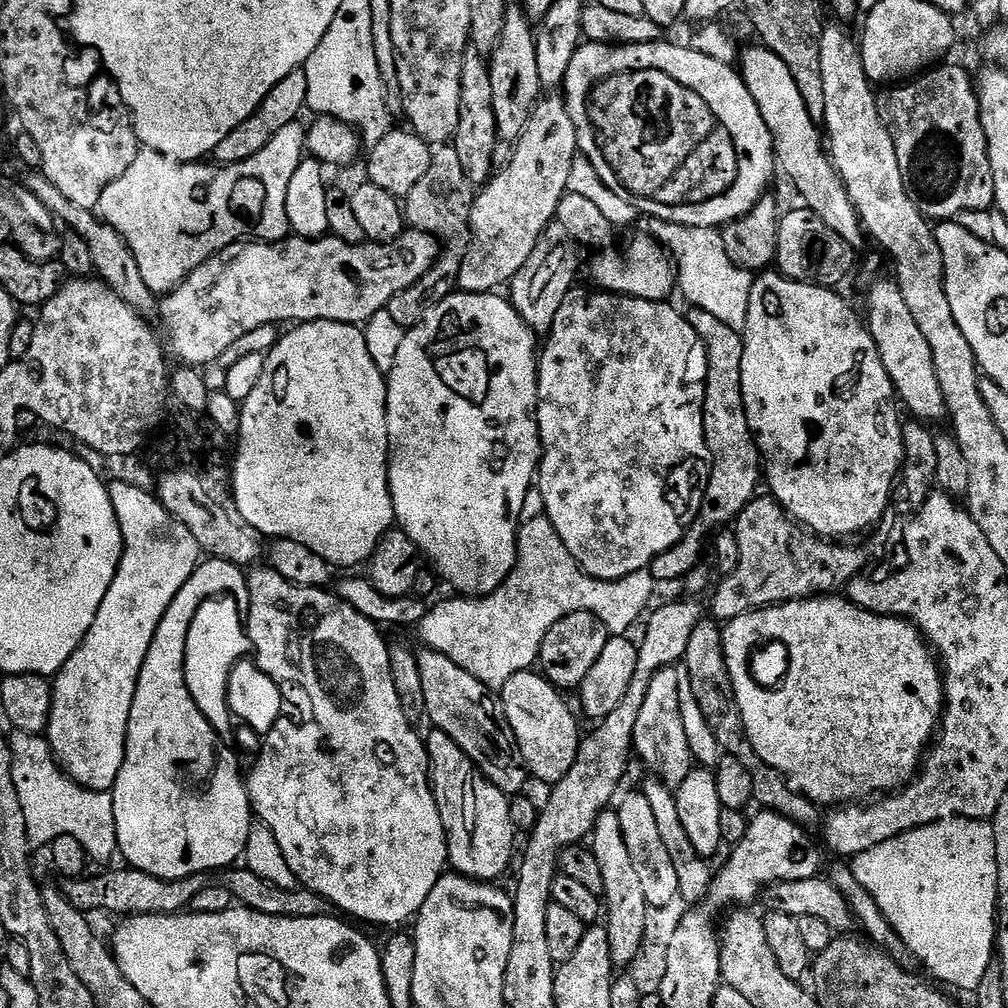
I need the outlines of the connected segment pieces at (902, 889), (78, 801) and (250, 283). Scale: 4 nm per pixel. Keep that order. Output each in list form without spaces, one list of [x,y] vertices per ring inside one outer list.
[[[943,819],[942,822],[928,824],[926,827],[915,828],[904,835],[895,836],[889,842],[880,843],[872,850],[864,851],[856,856],[850,864],[854,878],[866,886],[866,890],[878,902],[882,914],[890,922],[890,926],[902,938],[905,949],[913,952],[938,979],[941,985],[949,984],[952,988],[961,988],[968,994],[975,993],[976,988],[994,964],[994,949],[998,944],[998,902],[997,902],[997,844],[994,842],[994,832],[991,823],[972,819]]]
[[[13,731],[10,736],[10,743],[12,745],[12,773],[14,774],[14,790],[18,790],[18,802],[22,802],[22,814],[26,814],[26,830],[28,831],[28,843],[29,845],[36,846],[36,844],[44,844],[44,846],[51,845],[53,840],[62,838],[63,836],[69,836],[70,838],[78,838],[78,842],[82,842],[85,853],[89,857],[92,856],[98,863],[104,864],[100,866],[108,866],[113,863],[112,859],[117,859],[118,849],[116,847],[116,823],[114,822],[114,802],[111,795],[107,792],[91,792],[88,788],[84,788],[78,782],[74,782],[68,777],[67,772],[56,763],[53,754],[52,747],[48,745],[47,739],[43,735],[34,732],[18,732]]]
[[[405,230],[390,244],[347,244],[331,234],[319,238],[285,238],[275,242],[241,242],[223,248],[194,271],[174,291],[159,301],[158,316],[172,328],[176,348],[185,365],[215,365],[220,355],[258,326],[295,326],[315,320],[363,326],[374,314],[385,311],[400,292],[405,292],[434,267],[438,241],[428,232]]]

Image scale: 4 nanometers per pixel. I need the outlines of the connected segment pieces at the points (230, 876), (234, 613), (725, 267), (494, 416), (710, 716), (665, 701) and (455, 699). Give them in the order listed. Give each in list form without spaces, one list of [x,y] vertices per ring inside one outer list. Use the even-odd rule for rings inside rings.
[[[247,866],[221,870],[215,875],[211,872],[203,872],[181,880],[163,880],[137,868],[119,867],[101,871],[104,872],[101,876],[90,877],[91,875],[89,875],[87,878],[65,879],[64,884],[62,884],[64,897],[70,902],[70,906],[74,906],[74,910],[85,914],[109,912],[112,916],[120,916],[116,918],[175,916],[183,913],[191,905],[194,897],[202,890],[218,886],[225,887],[232,895],[233,901],[239,902],[251,912],[266,914],[274,918],[318,918],[319,916],[331,916],[334,912],[332,905],[328,903],[326,898],[314,894],[309,888],[274,886],[274,882],[266,882],[266,878],[258,878],[258,874],[254,874]]]
[[[232,596],[212,597],[207,600],[195,615],[187,635],[186,662],[184,677],[191,697],[217,733],[226,742],[232,741],[234,715],[228,702],[230,674],[240,661],[251,653],[242,606]]]
[[[652,220],[650,226],[651,235],[664,245],[676,265],[678,288],[681,293],[684,291],[689,305],[706,310],[706,314],[714,314],[714,318],[726,322],[730,330],[743,333],[748,325],[754,276],[745,268],[730,262],[723,235],[714,228],[687,228],[665,220]]]
[[[457,290],[453,292],[451,296],[447,296],[442,302],[438,302],[438,306],[434,306],[434,310],[430,310],[430,314],[426,314],[426,318],[422,318],[422,322],[418,322],[418,326],[414,326],[405,331],[404,342],[398,352],[398,358],[394,362],[391,372],[387,373],[386,376],[388,386],[388,451],[390,453],[388,457],[388,480],[391,482],[392,504],[396,510],[395,523],[416,543],[417,548],[420,549],[421,553],[423,553],[427,559],[428,556],[432,559],[433,565],[431,564],[431,567],[435,569],[443,579],[445,576],[445,578],[460,591],[457,593],[464,598],[483,598],[490,595],[491,592],[498,591],[506,582],[506,578],[512,573],[512,568],[516,564],[516,541],[524,514],[524,503],[528,497],[528,491],[534,487],[534,481],[538,476],[540,458],[542,455],[542,449],[540,447],[540,424],[536,421],[536,410],[540,399],[538,344],[536,348],[536,343],[538,343],[536,333],[532,331],[532,327],[518,314],[518,310],[514,310],[511,299],[504,297],[503,300],[500,294],[493,294],[491,292],[462,292]]]
[[[707,622],[697,624],[694,634],[690,636],[690,646],[686,646],[686,654],[682,661],[686,675],[690,678],[690,686],[694,690],[694,698],[698,698],[698,706],[706,722],[710,730],[714,730],[714,738],[718,738],[721,753],[738,758],[738,762],[742,762],[742,766],[750,770],[754,782],[755,803],[757,805],[760,803],[761,809],[790,818],[805,830],[812,830],[812,827],[820,820],[821,809],[801,792],[795,792],[778,770],[766,766],[766,762],[758,758],[746,734],[742,714],[738,710],[738,702],[734,698],[734,690],[726,666],[724,638],[721,629],[715,623],[712,624],[707,624]]]
[[[679,667],[664,668],[650,682],[648,693],[642,702],[642,710],[638,710],[638,722],[632,735],[635,755],[640,755],[653,777],[673,790],[686,782],[686,774],[690,774],[694,767],[690,742],[686,742],[686,726],[682,722],[681,675]]]
[[[427,646],[421,647],[421,649],[416,652],[416,657],[418,658],[418,668],[422,674],[422,688],[426,690],[427,719],[430,724],[432,720],[431,727],[435,731],[445,732],[450,738],[454,738],[454,742],[458,742],[460,749],[476,763],[480,773],[494,786],[498,786],[498,790],[502,790],[505,796],[515,798],[521,795],[527,789],[524,787],[527,786],[528,780],[530,781],[530,773],[522,758],[522,750],[514,738],[514,730],[510,730],[510,722],[506,718],[506,710],[499,695],[482,682],[478,682],[478,678],[474,678],[474,674],[462,670],[462,666],[458,666],[450,658],[446,658],[446,654],[435,652],[433,648]]]

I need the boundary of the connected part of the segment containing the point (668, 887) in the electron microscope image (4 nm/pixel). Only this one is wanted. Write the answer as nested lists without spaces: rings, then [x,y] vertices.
[[[635,790],[618,804],[622,834],[626,838],[626,850],[630,850],[630,858],[634,861],[634,870],[638,870],[638,878],[642,881],[642,890],[646,893],[649,909],[668,908],[677,903],[680,895],[678,874],[674,870],[674,862],[670,862],[670,854],[662,843],[662,834],[658,831],[658,822],[654,818],[654,809],[646,802],[644,793]]]

